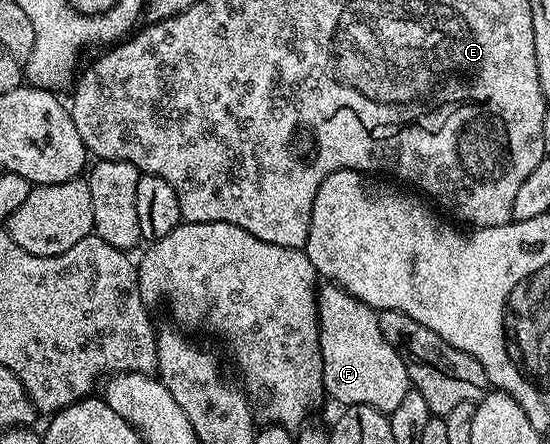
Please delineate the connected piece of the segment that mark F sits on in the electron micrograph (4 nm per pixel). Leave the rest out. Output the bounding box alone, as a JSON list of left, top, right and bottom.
[318,285,412,413]

